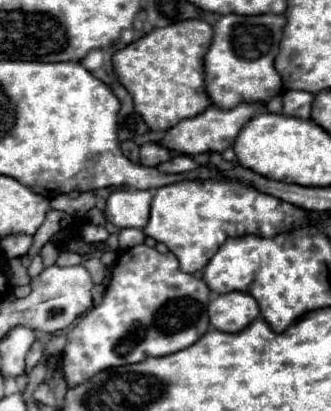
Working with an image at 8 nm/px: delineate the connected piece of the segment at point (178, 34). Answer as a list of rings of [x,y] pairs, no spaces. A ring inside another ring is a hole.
[[[190,19],[154,29],[114,55],[118,81],[134,99],[134,111],[152,131],[168,131],[178,121],[202,113],[210,105],[204,91],[204,55],[212,45],[212,27]]]

